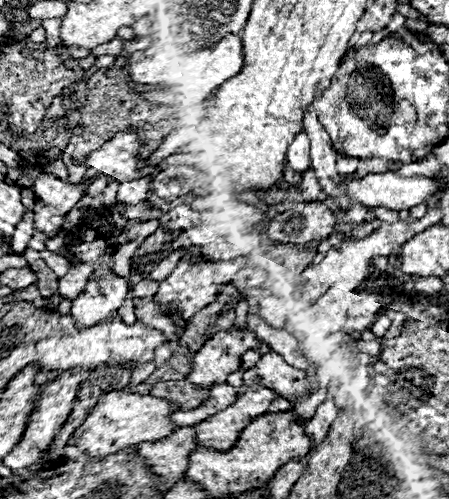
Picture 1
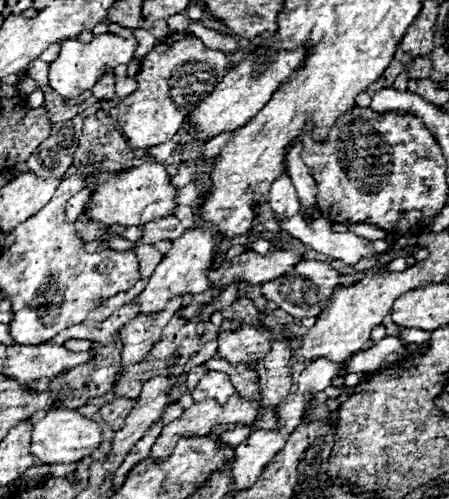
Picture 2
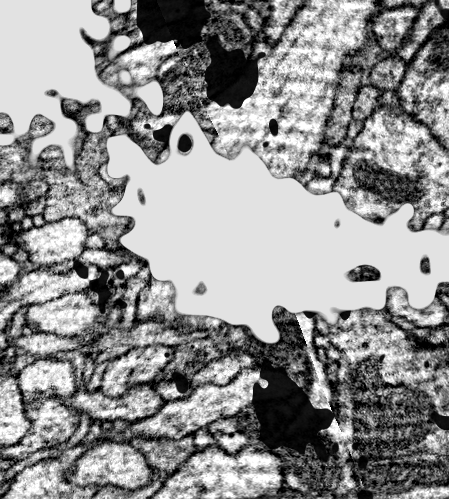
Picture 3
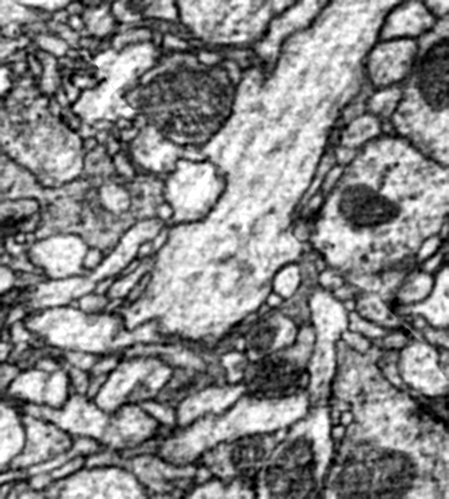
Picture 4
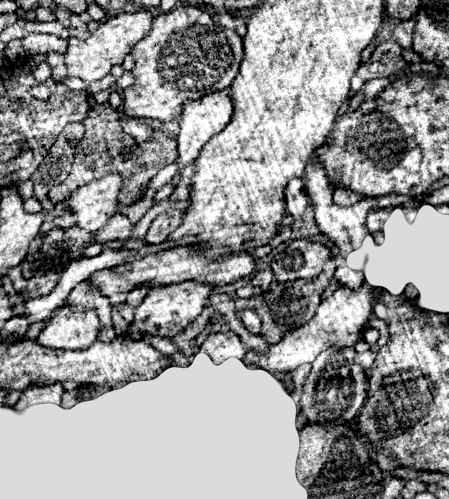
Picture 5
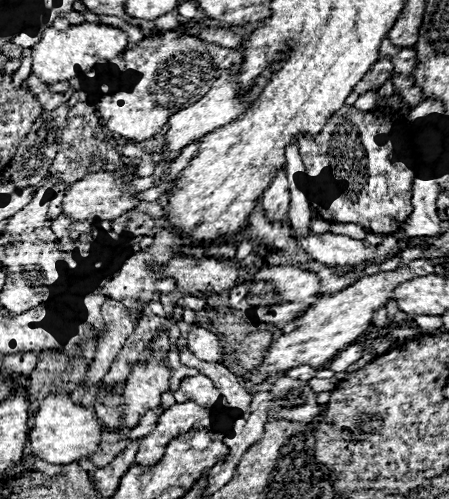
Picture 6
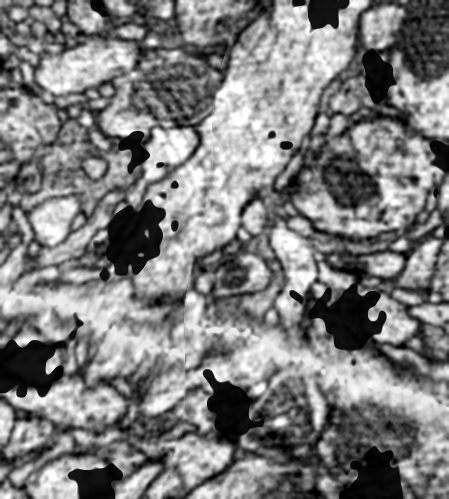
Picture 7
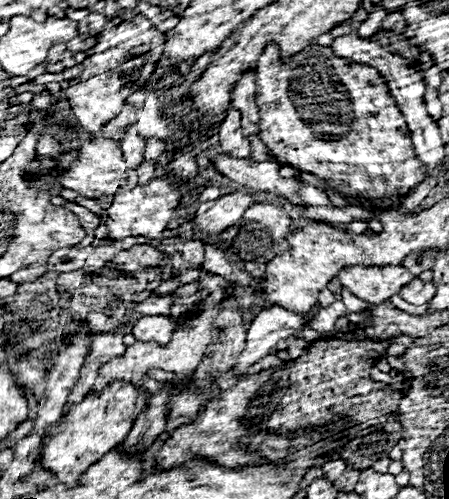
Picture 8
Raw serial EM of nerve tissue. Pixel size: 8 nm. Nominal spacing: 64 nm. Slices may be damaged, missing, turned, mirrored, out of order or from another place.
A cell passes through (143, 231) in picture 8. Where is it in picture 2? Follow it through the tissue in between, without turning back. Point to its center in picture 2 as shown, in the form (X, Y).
(185, 270)

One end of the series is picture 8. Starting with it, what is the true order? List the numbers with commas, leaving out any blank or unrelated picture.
8, 2, 6, 1, 5, 7, 4, 3

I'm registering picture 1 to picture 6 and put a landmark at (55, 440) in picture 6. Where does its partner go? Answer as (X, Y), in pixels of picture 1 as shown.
(102, 428)

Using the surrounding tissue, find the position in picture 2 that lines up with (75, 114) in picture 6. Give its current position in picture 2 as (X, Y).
(94, 121)

